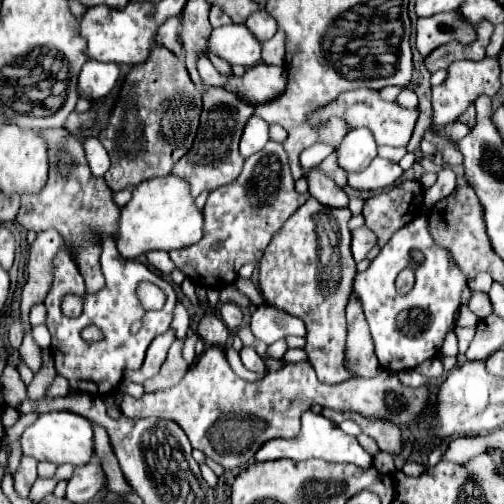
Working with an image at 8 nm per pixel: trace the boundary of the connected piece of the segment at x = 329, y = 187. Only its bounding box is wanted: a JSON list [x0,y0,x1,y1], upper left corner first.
[307,168,347,208]

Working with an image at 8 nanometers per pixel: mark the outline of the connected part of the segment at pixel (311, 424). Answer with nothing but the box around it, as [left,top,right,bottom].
[255,412,373,468]

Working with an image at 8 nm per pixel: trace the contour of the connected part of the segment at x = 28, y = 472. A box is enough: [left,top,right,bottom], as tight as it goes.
[15,456,37,498]

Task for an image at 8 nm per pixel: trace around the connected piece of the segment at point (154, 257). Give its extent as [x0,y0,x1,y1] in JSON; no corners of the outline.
[145,250,175,274]

